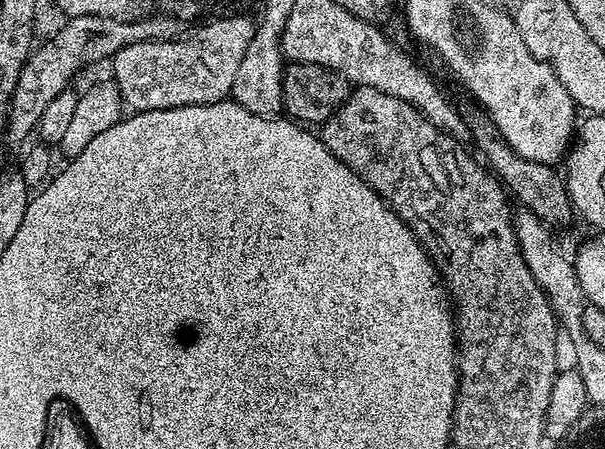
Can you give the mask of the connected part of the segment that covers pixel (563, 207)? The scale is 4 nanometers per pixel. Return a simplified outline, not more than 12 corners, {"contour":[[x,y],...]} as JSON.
{"contour":[[474,102],[461,114],[482,158],[548,225],[573,208],[566,178],[523,157]]}

